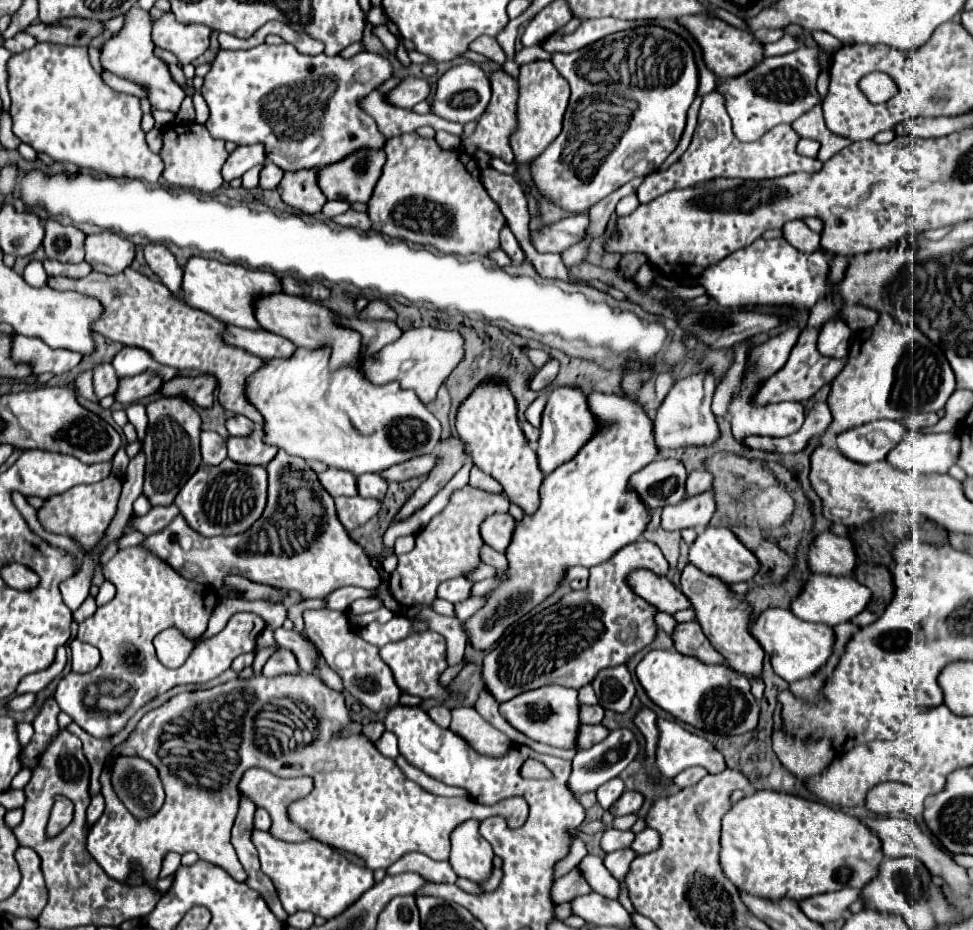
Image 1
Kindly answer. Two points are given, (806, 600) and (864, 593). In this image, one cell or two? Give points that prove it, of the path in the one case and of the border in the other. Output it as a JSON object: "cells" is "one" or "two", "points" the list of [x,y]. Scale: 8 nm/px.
{"cells":"one","points":[[807,601]]}

